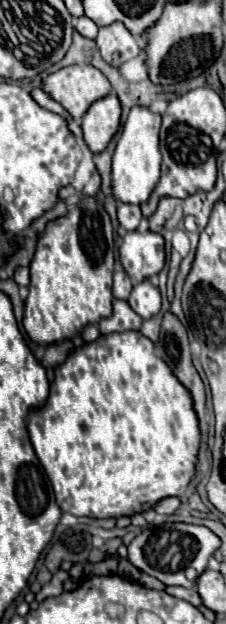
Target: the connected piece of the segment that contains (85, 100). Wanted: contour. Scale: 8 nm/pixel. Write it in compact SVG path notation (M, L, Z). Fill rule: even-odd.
M90 64L66 66L50 74L42 88L74 118L82 118L96 100L112 92L108 78Z

